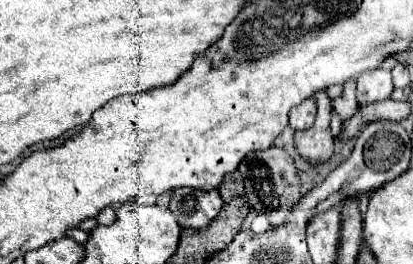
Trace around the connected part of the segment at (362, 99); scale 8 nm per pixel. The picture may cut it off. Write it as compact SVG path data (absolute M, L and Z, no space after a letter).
M378 67L374 71L366 71L366 75L358 77L358 103L374 103L388 99L392 93L392 73Z

